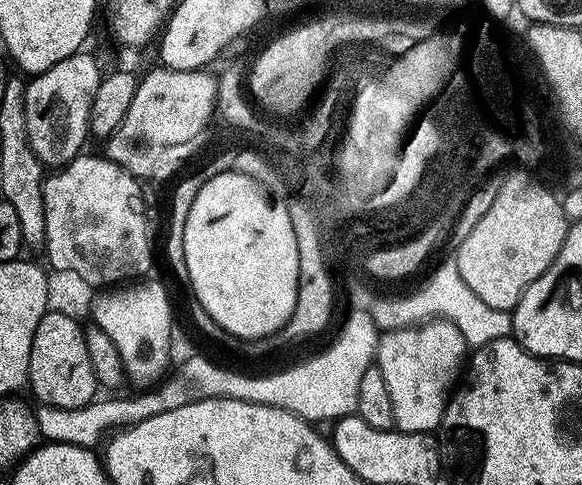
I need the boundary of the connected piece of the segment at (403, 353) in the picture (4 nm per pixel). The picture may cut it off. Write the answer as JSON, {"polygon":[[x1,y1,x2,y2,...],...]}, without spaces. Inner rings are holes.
{"polygon":[[430,319,413,327,394,327,379,340,376,368,384,375,384,383,388,383,394,424,399,430,425,434,437,430,467,357,468,346,460,331,451,321,441,319]]}

